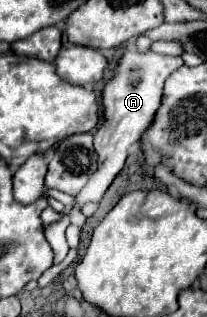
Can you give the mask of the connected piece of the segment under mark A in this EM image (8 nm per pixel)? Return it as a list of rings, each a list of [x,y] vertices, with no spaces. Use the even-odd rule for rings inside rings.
[[[126,51],[124,57],[120,59],[120,65],[116,69],[116,77],[104,87],[102,91],[102,101],[104,101],[104,123],[98,127],[96,135],[94,135],[94,151],[98,153],[98,171],[92,175],[92,179],[84,185],[84,189],[74,197],[74,205],[66,207],[60,213],[60,219],[44,225],[44,235],[50,243],[50,247],[56,253],[56,263],[60,263],[66,255],[68,255],[68,243],[66,243],[66,227],[70,225],[70,211],[72,209],[82,209],[86,203],[100,203],[102,195],[106,193],[106,189],[110,187],[110,183],[114,181],[114,177],[122,171],[126,155],[130,145],[134,145],[136,141],[140,141],[144,129],[154,121],[154,115],[160,107],[160,99],[162,99],[162,89],[164,89],[164,81],[178,69],[182,67],[182,59],[180,57],[166,57],[166,55],[156,55],[152,51],[146,53],[136,53]]]

